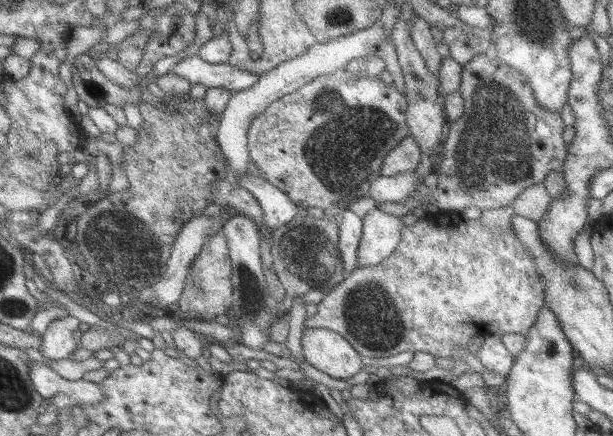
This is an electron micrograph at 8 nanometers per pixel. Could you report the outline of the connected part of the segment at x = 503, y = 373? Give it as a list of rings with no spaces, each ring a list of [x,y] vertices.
[[[484,335],[483,343],[474,357],[485,370],[498,378],[507,377],[512,367],[513,357],[504,349],[500,337],[496,335]]]

